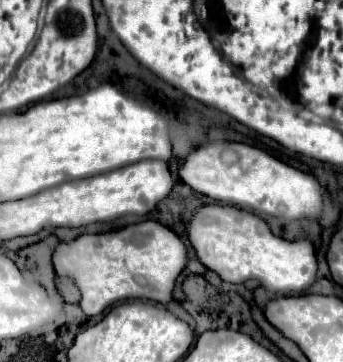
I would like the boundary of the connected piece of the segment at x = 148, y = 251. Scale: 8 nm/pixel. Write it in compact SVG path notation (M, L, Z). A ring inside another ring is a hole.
M143 220L123 230L109 234L85 234L73 242L61 242L55 250L53 262L59 276L71 278L81 292L81 310L87 316L101 314L113 302L127 298L143 298L161 304L173 300L175 280L187 262L187 248L175 232L155 220Z

